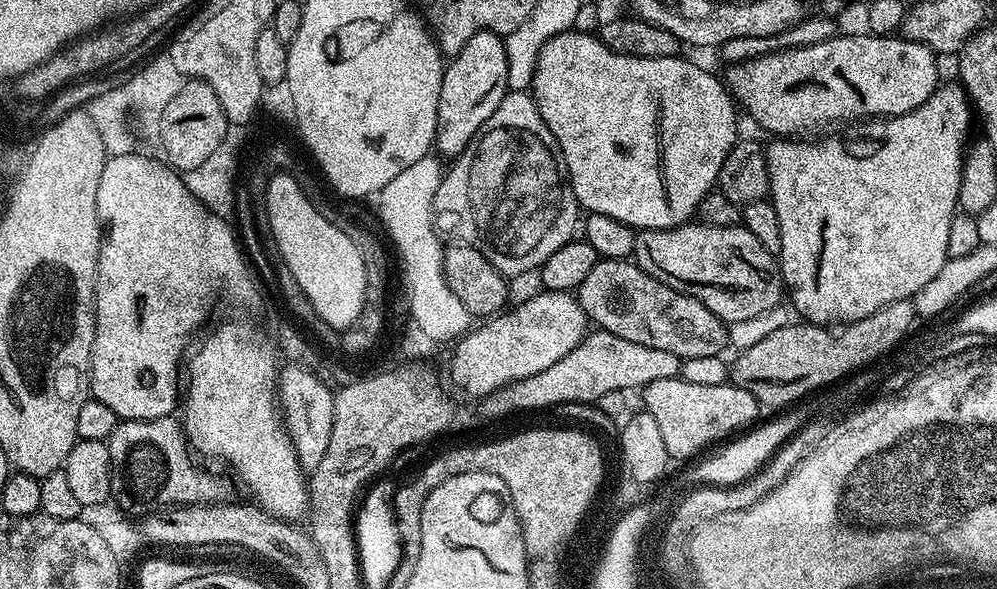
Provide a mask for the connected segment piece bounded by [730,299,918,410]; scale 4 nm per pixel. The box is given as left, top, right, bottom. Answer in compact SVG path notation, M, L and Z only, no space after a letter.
M907 299L839 330L807 322L784 324L754 341L736 361L731 361L730 380L754 394L765 409L784 410L803 401L807 392L816 392L827 384L835 385L857 370L875 365L881 359L879 356L890 351L917 320L915 303Z

